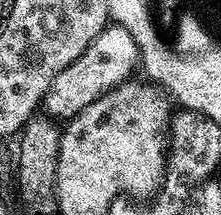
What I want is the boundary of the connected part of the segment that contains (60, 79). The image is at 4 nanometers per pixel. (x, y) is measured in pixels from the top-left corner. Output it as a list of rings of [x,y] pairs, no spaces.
[[[112,23],[104,28],[100,36],[93,38],[85,54],[81,54],[81,58],[65,66],[65,70],[61,70],[61,74],[57,74],[53,82],[49,82],[49,90],[43,96],[42,111],[56,122],[70,122],[98,96],[102,96],[115,85],[124,83],[130,77],[127,75],[139,63],[141,64],[139,47],[133,34],[129,34],[129,30],[125,30],[120,24]]]

